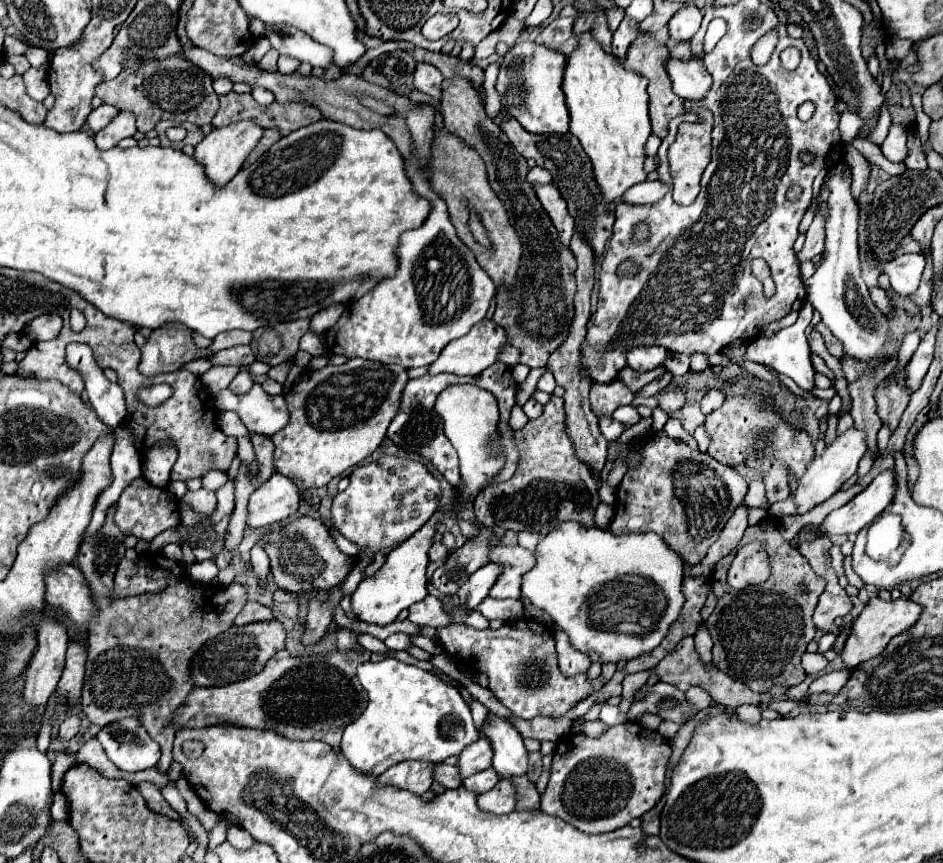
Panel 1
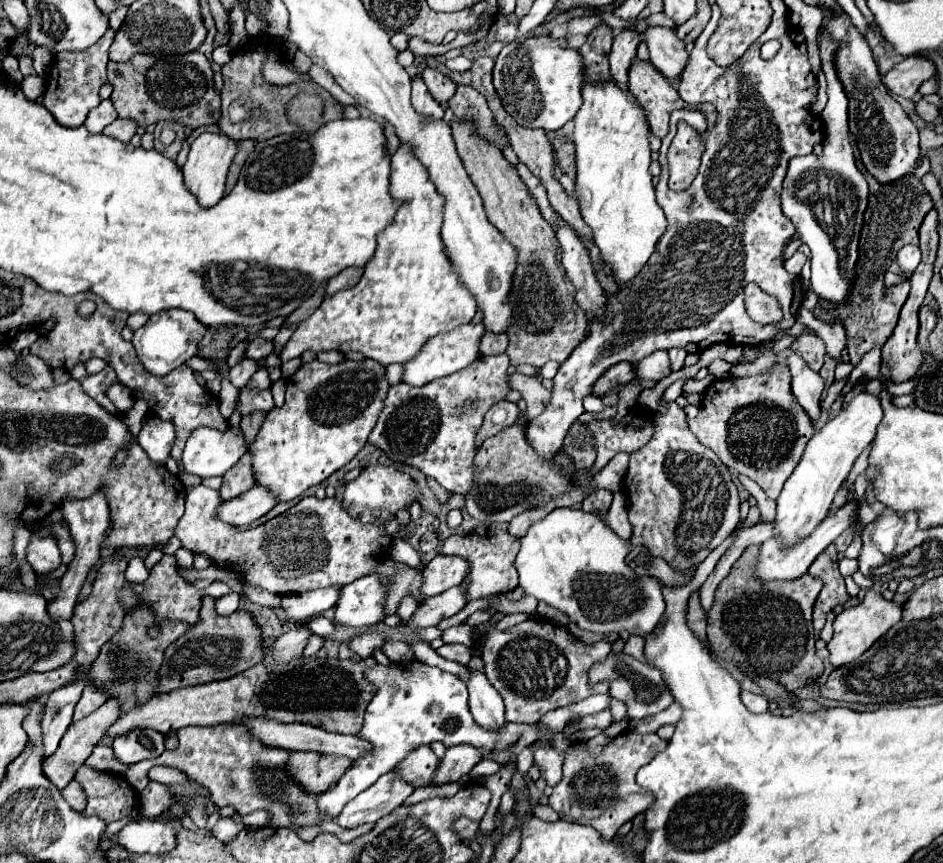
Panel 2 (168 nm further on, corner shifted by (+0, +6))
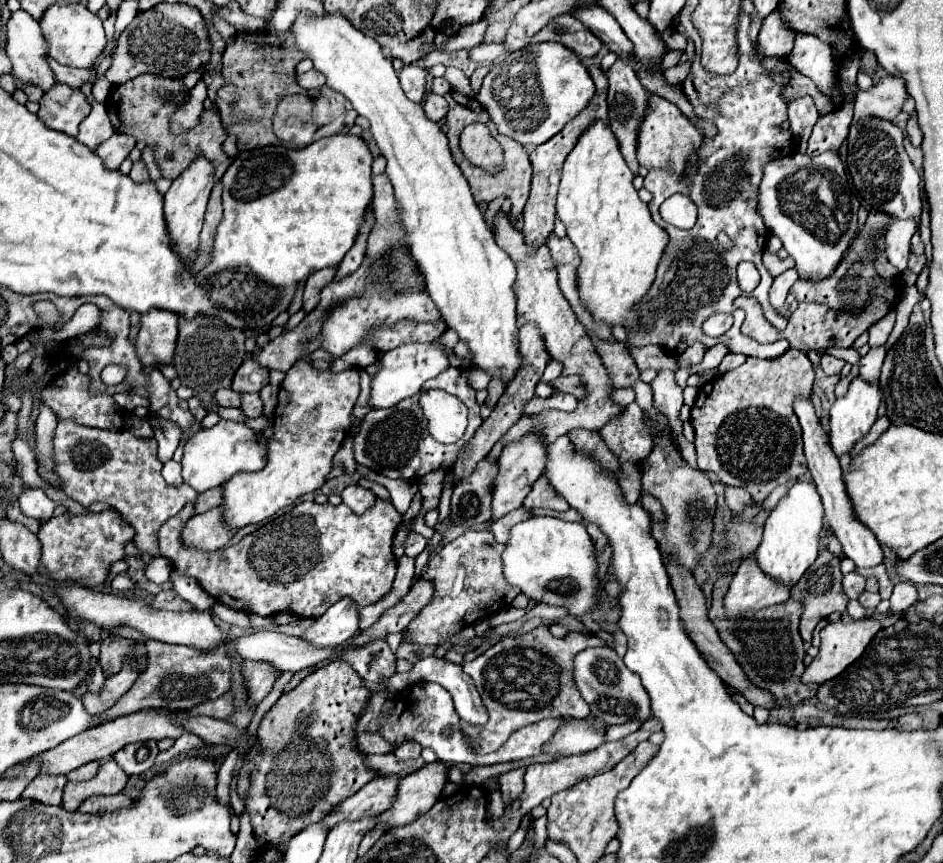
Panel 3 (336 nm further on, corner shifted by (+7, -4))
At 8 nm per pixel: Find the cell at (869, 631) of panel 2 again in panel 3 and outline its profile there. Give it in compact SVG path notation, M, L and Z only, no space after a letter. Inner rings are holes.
M862 619L862 621L850 621L850 623L842 623L842 621L836 621L836 623L828 623L822 631L820 631L820 637L822 637L822 643L820 643L820 651L818 655L812 659L812 663L806 667L804 675L800 677L802 683L818 683L822 685L824 681L830 681L834 679L836 675L840 675L852 661L856 661L864 649L868 647L868 643L872 641L872 637L880 631L880 621L876 619Z

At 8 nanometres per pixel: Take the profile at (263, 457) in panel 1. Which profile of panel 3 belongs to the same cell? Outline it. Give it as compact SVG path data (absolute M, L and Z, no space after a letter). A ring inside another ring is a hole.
M212 489L212 491L204 491L204 495L198 495L196 501L194 501L194 513L204 513L204 511L210 511L214 507L220 505L220 499L222 499L222 489Z

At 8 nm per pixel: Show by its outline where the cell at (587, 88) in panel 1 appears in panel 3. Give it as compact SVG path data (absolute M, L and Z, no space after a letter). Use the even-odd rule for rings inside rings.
M594 123L594 127L590 127L580 137L580 143L576 143L572 155L568 155L556 197L556 215L564 223L566 235L576 245L580 255L580 265L576 269L580 301L586 305L594 321L604 321L610 327L620 325L624 329L640 327L636 305L642 301L652 281L656 279L658 263L668 245L668 233L652 221L648 205L640 201L638 191L632 187L632 179L634 175L628 171L624 157L620 157L612 129L604 127L604 123Z

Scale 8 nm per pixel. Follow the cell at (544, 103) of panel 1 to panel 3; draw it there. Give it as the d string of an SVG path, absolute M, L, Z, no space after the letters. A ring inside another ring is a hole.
M536 43L494 63L476 99L490 115L500 135L524 147L538 147L552 139L592 99L594 81L578 55L560 43Z

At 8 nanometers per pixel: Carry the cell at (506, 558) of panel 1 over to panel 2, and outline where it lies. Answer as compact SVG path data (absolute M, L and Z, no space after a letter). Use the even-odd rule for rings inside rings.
M481 525L461 535L451 535L443 541L441 553L443 555L459 555L469 561L469 577L467 581L467 599L479 599L495 593L507 593L517 587L517 569L515 569L515 555L519 551L519 539L503 531L501 527Z

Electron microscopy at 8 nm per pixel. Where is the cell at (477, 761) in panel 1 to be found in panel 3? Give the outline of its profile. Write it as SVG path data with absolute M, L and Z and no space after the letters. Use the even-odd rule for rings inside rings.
M428 763L416 775L408 775L400 781L392 805L382 811L376 823L386 825L388 829L404 827L432 809L440 799L442 787L448 781L448 767L442 763Z

